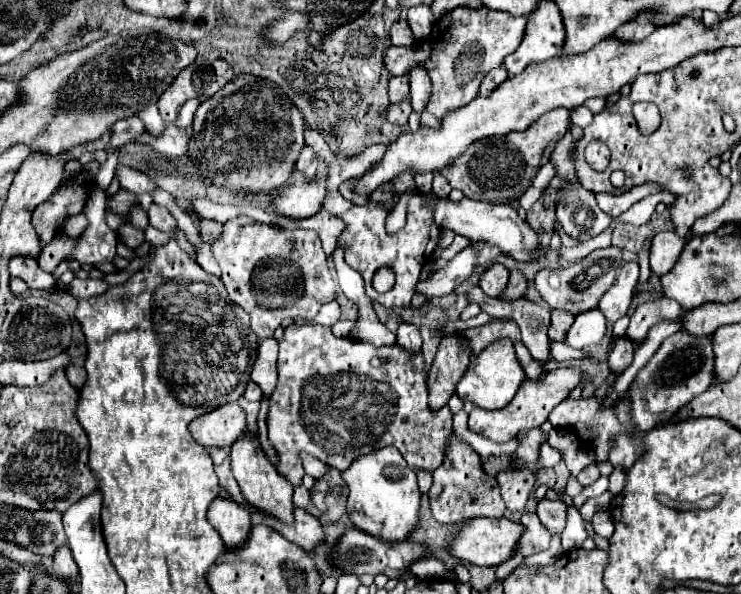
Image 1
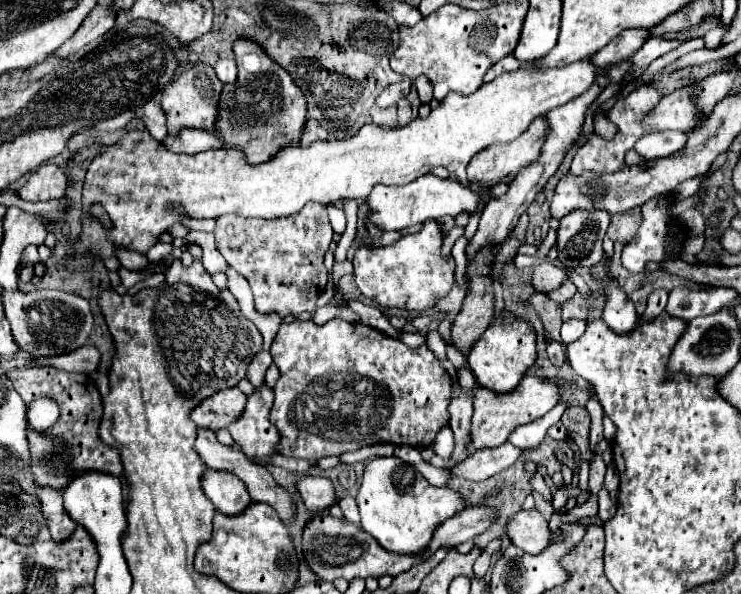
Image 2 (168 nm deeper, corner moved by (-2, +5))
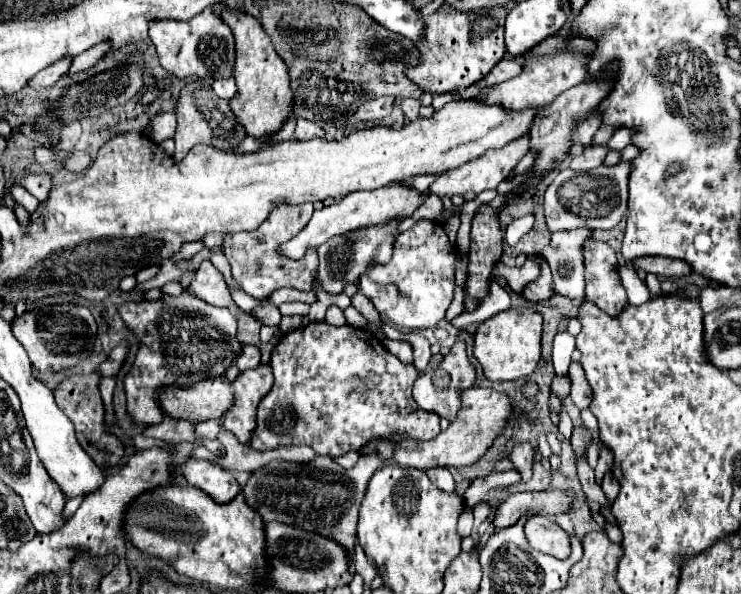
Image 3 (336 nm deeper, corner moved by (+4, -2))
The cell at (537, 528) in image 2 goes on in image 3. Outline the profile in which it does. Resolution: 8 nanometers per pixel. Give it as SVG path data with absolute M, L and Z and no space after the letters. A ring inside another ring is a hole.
M529 517L525 523L525 535L533 549L567 559L571 555L571 537L565 533L553 517Z

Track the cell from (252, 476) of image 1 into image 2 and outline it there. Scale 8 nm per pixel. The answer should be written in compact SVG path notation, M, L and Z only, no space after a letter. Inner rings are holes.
M267 386L257 388L255 394L247 398L241 418L227 428L239 450L255 462L271 460L279 454L279 450L275 450L275 446L279 446L279 432L269 422L271 404L273 390Z

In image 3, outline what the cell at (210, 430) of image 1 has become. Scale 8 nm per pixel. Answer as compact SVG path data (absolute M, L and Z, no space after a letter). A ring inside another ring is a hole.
M213 377L213 379L197 381L191 387L161 389L159 401L167 415L175 419L187 419L191 423L197 423L197 421L207 421L207 419L221 419L233 407L233 391L227 381L223 381L221 377Z

